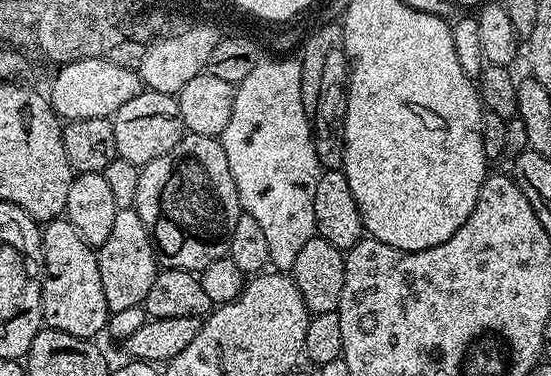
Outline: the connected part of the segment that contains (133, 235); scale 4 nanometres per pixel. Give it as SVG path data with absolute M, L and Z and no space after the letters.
M136 209L118 210L111 234L97 251L99 277L103 281L103 297L107 297L110 312L131 309L144 304L151 281L155 281L159 264L157 252L153 250L153 238L143 225Z

